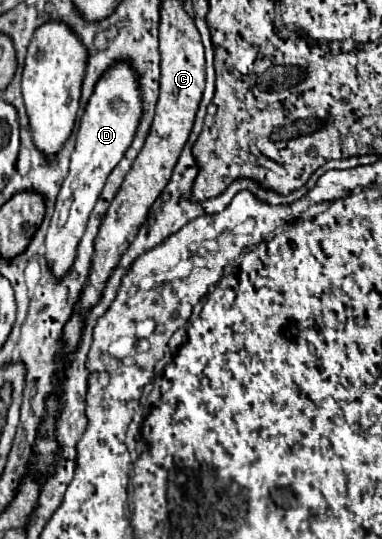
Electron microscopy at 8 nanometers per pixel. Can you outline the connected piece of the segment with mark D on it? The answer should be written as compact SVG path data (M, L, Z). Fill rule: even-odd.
M120 59L102 73L80 119L70 171L58 193L56 211L52 215L52 223L46 233L44 255L50 261L50 269L54 275L60 277L72 267L76 257L76 245L84 235L86 221L102 193L102 187L110 171L120 163L122 155L134 141L138 123L142 119L142 111L144 111L144 103L142 103L140 77L130 61Z

